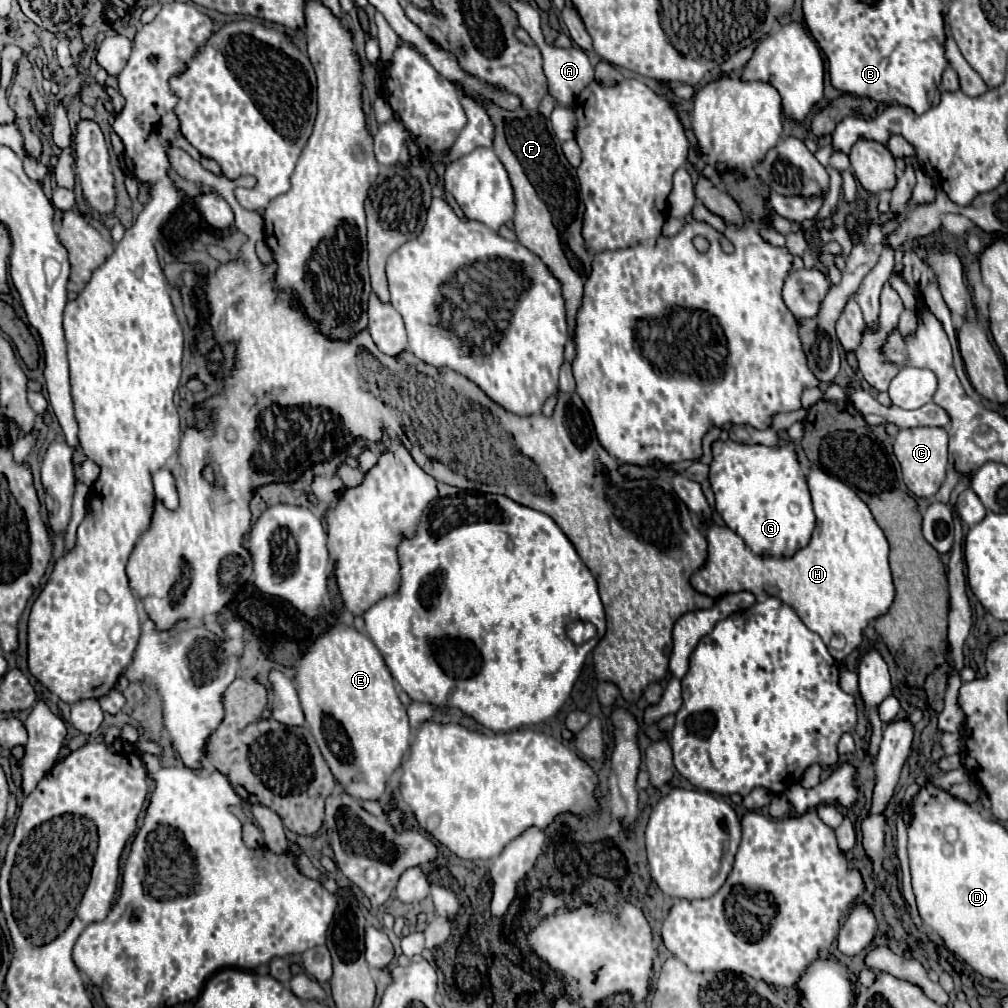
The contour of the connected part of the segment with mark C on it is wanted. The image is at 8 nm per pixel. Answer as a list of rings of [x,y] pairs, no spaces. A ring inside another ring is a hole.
[[[907,428],[899,430],[895,438],[893,452],[901,464],[903,470],[903,482],[905,486],[919,498],[931,498],[937,494],[941,484],[945,482],[945,470],[947,470],[947,444],[949,436],[943,428]]]

